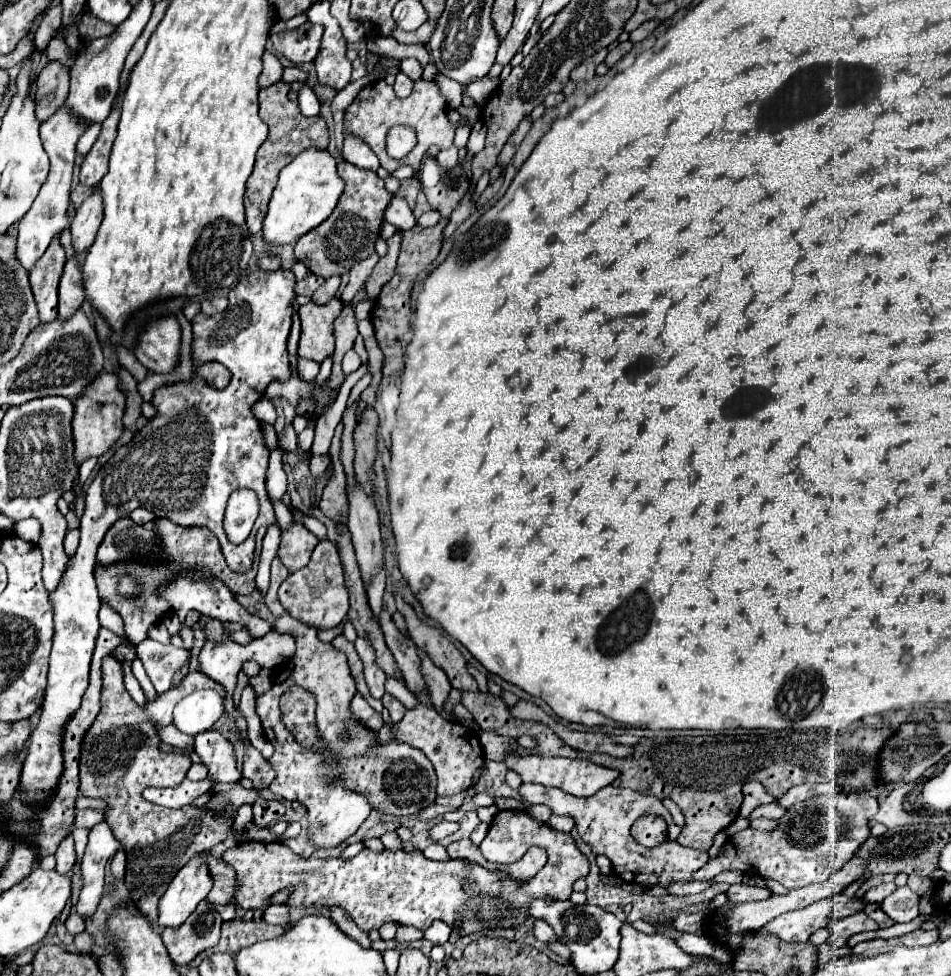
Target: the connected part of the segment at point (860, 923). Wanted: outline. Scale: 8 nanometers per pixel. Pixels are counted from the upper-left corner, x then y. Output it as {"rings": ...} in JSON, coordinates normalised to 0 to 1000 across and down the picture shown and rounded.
{"rings":[[[903,933],[899,938],[895,938],[895,940],[880,942],[878,946],[872,948],[872,952],[874,952],[874,956],[878,956],[882,960],[893,962],[895,958],[905,956],[905,954],[920,954],[920,952],[924,952],[924,948],[918,942],[914,942],[907,933]]]}

